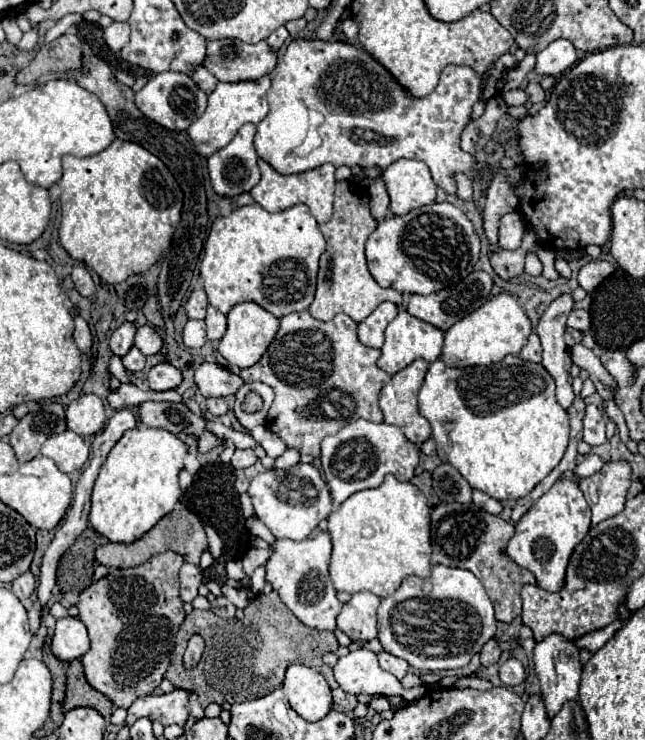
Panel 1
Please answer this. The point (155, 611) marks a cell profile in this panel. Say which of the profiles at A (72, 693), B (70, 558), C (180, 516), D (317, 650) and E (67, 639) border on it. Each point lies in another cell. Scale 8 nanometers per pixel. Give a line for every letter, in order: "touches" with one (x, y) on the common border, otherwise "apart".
A: touches (95, 688)
B: touches (85, 588)
C: touches (151, 558)
D: touches (173, 646)
E: touches (87, 635)

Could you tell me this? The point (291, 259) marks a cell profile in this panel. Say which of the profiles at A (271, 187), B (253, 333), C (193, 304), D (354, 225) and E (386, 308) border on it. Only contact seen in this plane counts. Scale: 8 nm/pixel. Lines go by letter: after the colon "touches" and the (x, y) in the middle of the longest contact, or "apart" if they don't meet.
A: touches (288, 208)
B: touches (256, 304)
C: touches (206, 294)
D: touches (318, 264)
E: apart

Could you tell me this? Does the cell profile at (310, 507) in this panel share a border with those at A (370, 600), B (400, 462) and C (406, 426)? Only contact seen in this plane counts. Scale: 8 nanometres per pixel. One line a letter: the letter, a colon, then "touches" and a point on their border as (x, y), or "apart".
A: apart
B: touches (329, 489)
C: apart

